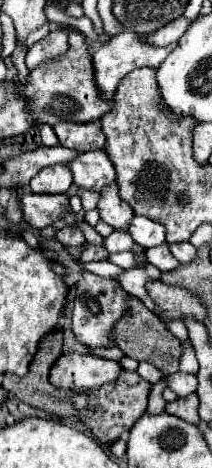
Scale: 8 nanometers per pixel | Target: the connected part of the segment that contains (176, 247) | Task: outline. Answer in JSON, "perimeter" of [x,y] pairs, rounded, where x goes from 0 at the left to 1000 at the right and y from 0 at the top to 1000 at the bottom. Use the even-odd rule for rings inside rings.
{"perimeter":[[[858,515],[858,519],[811,519],[802,524],[802,536],[811,545],[840,553],[840,562],[906,562],[925,553],[925,528],[887,515]]]}

